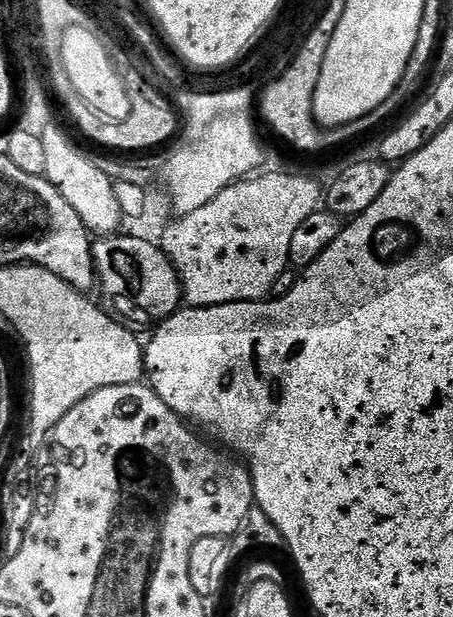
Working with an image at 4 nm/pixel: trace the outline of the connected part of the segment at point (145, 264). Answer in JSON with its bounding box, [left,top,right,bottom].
[92,232,181,324]

